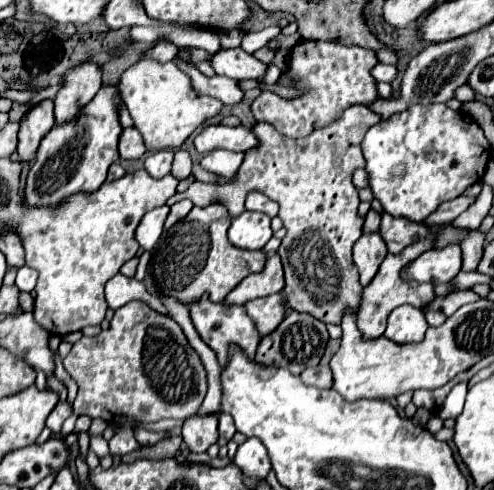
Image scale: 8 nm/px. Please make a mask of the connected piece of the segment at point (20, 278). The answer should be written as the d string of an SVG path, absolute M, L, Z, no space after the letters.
M23 266L23 268L17 270L17 280L15 280L15 284L17 284L19 290L33 292L33 288L35 288L35 284L37 284L37 276L39 276L39 274L37 274L33 268Z

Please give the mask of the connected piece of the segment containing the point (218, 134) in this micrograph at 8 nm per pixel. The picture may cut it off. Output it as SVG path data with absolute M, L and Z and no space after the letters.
M211 124L211 126L203 126L203 130L195 138L195 148L201 154L213 152L217 148L245 152L253 146L257 146L257 138L245 126L231 128L231 126L223 126L223 124L215 124L215 126Z

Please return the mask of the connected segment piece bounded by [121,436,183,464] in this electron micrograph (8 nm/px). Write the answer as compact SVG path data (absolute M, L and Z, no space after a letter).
M171 436L171 438L165 438L161 442L157 442L155 446L145 446L137 452L131 452L131 454L125 454L121 456L121 460L125 464L129 462L135 462L135 460L141 460L141 458L151 458L151 460L165 460L165 458L175 458L179 448L181 448L181 442L183 438L181 436Z

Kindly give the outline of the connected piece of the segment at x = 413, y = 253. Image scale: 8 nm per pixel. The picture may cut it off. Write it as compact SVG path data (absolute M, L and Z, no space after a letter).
M433 236L419 240L411 246L407 246L405 250L401 250L399 254L387 254L383 264L379 266L379 272L375 274L375 278L371 280L371 284L367 284L367 288L363 288L363 296L359 302L359 330L363 332L365 338L379 338L385 332L385 324L387 324L387 316L391 314L393 308L401 306L401 304L411 304L415 308L425 308L433 302L435 298L435 288L433 284L415 284L415 282L403 282L399 278L401 268L411 262L413 258L417 258L421 252L429 250L433 246Z

